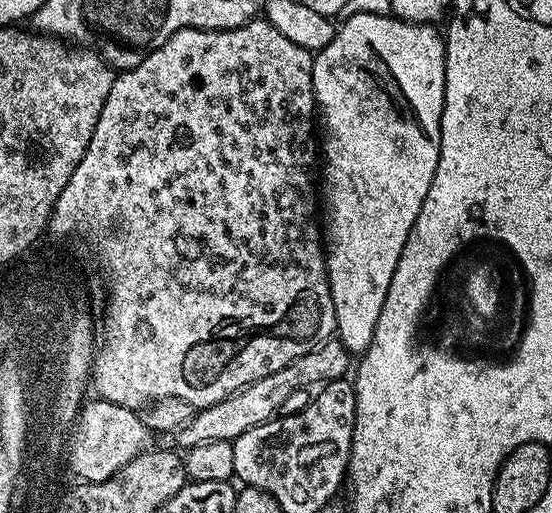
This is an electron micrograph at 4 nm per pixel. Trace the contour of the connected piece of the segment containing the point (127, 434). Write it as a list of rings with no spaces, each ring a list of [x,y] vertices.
[[[87,400],[80,409],[74,427],[69,432],[68,448],[65,450],[64,456],[65,464],[70,464],[71,471],[78,476],[78,479],[86,483],[103,481],[112,475],[116,475],[116,471],[120,471],[124,467],[124,463],[132,463],[132,459],[136,459],[138,455],[145,453],[152,445],[152,441],[150,441],[152,440],[151,431],[135,410],[120,407],[111,401],[93,400]]]

